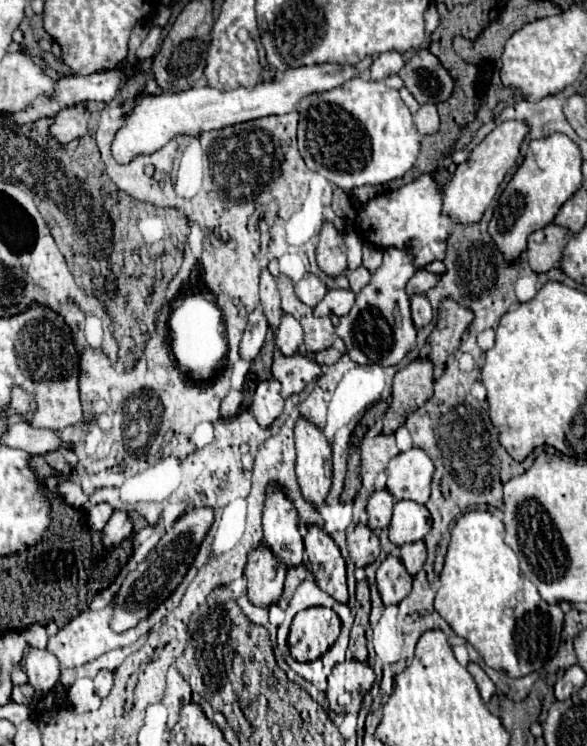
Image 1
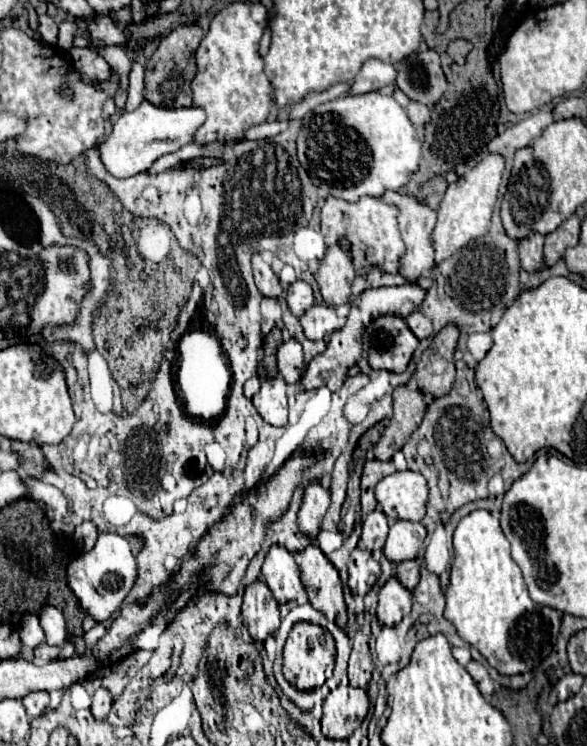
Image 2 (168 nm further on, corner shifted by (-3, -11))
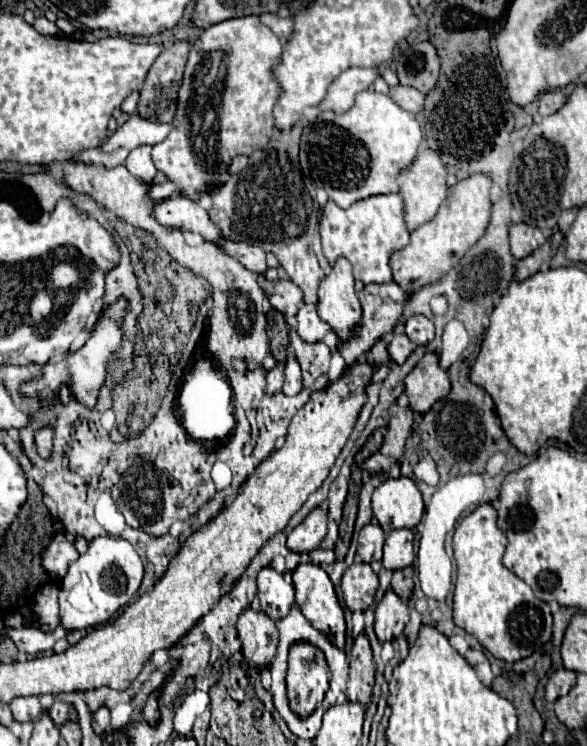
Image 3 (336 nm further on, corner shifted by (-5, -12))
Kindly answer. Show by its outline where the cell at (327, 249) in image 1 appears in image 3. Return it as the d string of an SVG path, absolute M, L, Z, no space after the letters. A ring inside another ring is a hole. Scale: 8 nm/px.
M339 258L319 286L317 312L321 320L327 322L331 330L337 334L339 344L351 340L353 330L359 328L363 314L353 284L355 278L349 260Z

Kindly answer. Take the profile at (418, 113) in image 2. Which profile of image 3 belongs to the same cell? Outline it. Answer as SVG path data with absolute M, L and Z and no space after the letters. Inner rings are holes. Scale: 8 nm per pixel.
M403 84L389 86L389 96L395 100L395 104L399 104L403 110L413 114L417 114L423 108L423 100L425 100L425 96L419 90Z

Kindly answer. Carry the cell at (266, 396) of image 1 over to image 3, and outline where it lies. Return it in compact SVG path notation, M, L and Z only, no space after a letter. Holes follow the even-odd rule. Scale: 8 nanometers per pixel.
M277 364L273 370L267 372L267 390L269 392L281 392L281 386L283 386L283 366Z

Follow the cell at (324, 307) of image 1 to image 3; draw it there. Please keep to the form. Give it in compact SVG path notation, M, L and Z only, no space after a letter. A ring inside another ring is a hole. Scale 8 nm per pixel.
M303 304L295 316L297 322L297 334L305 342L319 342L329 332L327 324L319 318L317 308L313 304Z

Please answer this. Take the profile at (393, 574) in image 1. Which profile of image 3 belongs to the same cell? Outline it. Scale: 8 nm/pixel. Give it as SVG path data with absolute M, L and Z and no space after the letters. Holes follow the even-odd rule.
M387 590L383 600L375 608L375 634L377 634L379 642L397 638L403 632L407 622L409 622L407 604L403 600L399 600L399 596L395 596L395 592Z

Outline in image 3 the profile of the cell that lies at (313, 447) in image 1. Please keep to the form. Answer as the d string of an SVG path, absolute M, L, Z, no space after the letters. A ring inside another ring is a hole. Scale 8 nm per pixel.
M315 508L303 524L293 528L287 536L287 548L291 552L311 552L317 550L321 540L327 534L327 514L321 508Z

